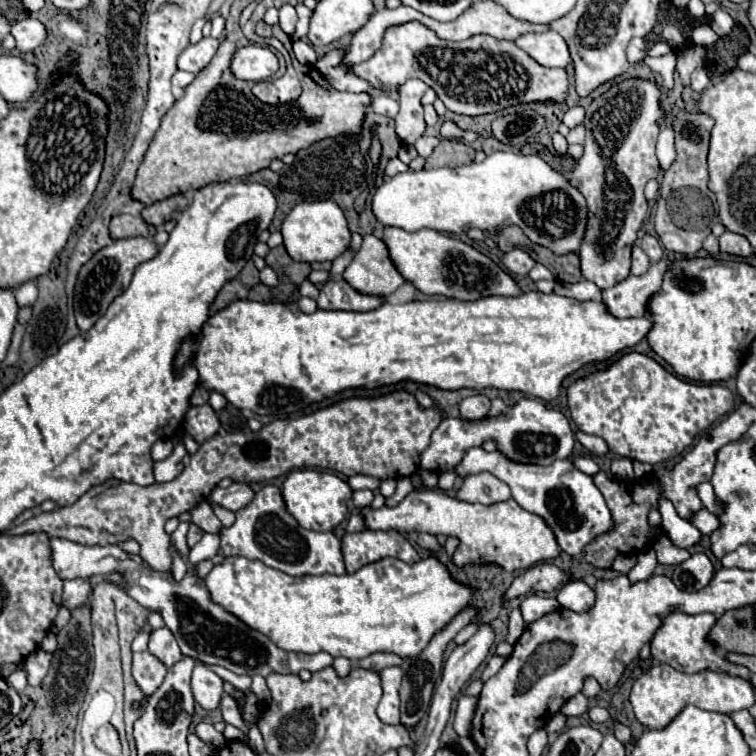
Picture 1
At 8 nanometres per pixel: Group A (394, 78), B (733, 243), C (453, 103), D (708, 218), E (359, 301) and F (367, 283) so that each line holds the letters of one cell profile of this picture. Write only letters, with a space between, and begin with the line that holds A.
A C
B
D
E
F

